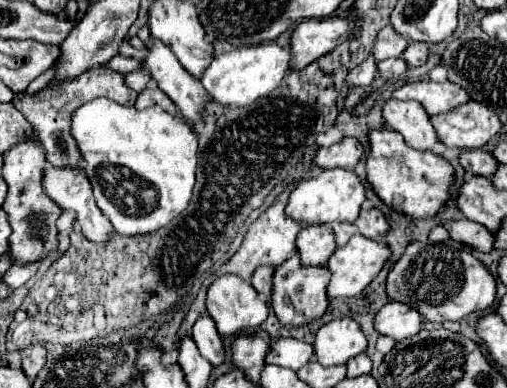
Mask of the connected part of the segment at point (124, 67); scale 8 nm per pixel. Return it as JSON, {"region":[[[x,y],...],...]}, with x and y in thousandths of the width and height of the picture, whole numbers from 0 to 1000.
{"region":[[[227,142],[207,173],[219,178],[219,183],[231,183],[231,188],[243,188],[243,193],[247,193],[247,188],[258,188],[258,183],[278,178],[278,157],[254,152],[254,147],[239,147],[239,142]]]}

